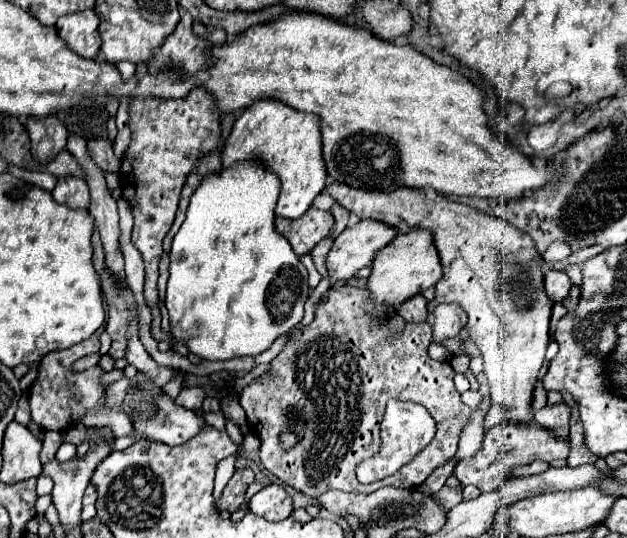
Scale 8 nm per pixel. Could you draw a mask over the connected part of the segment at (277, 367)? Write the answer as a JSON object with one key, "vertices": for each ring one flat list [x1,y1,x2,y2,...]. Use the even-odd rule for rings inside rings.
{"vertices":[[342,286,342,288,338,288,338,290,328,290,328,300,326,300,326,302,318,302,318,306,316,306,316,318,314,318,314,322,312,322,310,326,306,326,306,328,300,328,300,330,292,332,292,336,288,338,286,348,272,360,270,372,272,372,276,378,266,380,266,382,252,382,252,384,248,384,248,386,242,390,240,398,238,398,238,400,240,400,240,406,242,406,244,412,246,412,248,426,252,426,254,432,258,430,258,438,260,438,261,441,260,460,262,460,264,468,270,470,274,476,278,476,286,486,292,486,294,490,302,492,302,494,308,496,308,498,318,498,318,496,320,496,322,492,326,492,326,490,344,490,344,492,350,492,352,488,356,488,356,492,364,492,364,486,356,480,356,466,358,466,358,462,362,462,364,458,370,458,370,456,374,456,374,454,378,452,378,448,380,448,380,426,378,426,378,424,382,422,382,414,384,414,386,402,388,402,390,398,398,398,398,400,410,400,410,402,422,404,422,406,432,414,432,418,436,420,436,426,438,426,436,440,432,440,432,442,426,446,426,458,422,458,420,470,414,470,414,484,412,484,412,486,420,486,420,484,432,474,434,468,438,468,440,464,444,464,446,460,450,460,450,458,456,454,460,432,462,432,464,424,468,422,468,418,470,418,470,414,472,414,472,410,470,410,466,404,462,404,460,394,458,394,456,388,454,388,454,382,452,382,454,370,452,370,452,366,450,366,448,362,436,362,436,360,432,360,432,358,428,356,430,336,432,336,432,328,430,328,426,322,422,322,422,324,410,324,410,322,402,320,402,316,398,316,398,314,394,314,394,312,390,312,390,314,386,316,386,320,376,318,374,304,368,300,368,292,364,292,362,288],[282,428,290,428,292,432,298,434,298,444,296,444,290,452,282,452,282,448,280,448,280,444,278,444,278,434,282,432]]}

